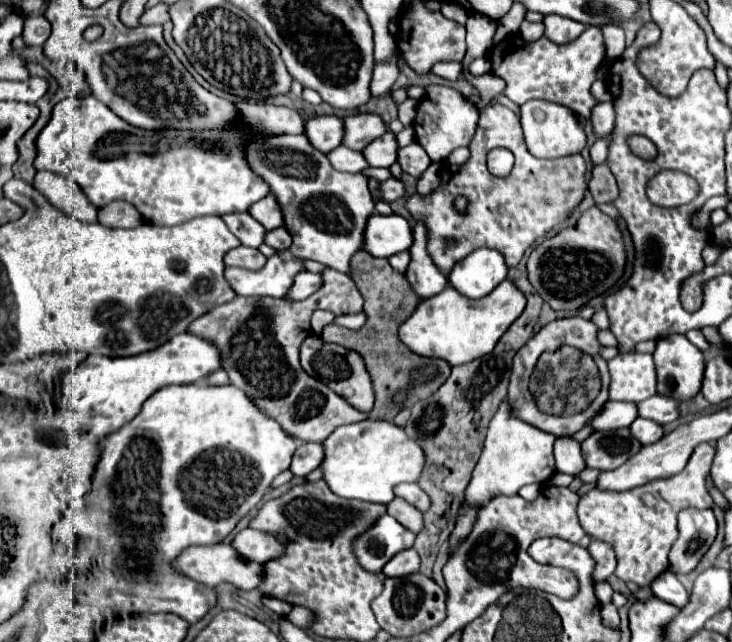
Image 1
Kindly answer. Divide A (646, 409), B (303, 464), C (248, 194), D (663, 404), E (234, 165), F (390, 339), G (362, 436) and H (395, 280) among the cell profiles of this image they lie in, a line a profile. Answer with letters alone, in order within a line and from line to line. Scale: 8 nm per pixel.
A D
B
C E
F H
G

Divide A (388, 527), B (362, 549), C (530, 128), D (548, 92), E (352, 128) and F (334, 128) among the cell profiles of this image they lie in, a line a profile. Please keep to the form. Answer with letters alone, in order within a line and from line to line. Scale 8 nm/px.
A B
C
D
E
F

